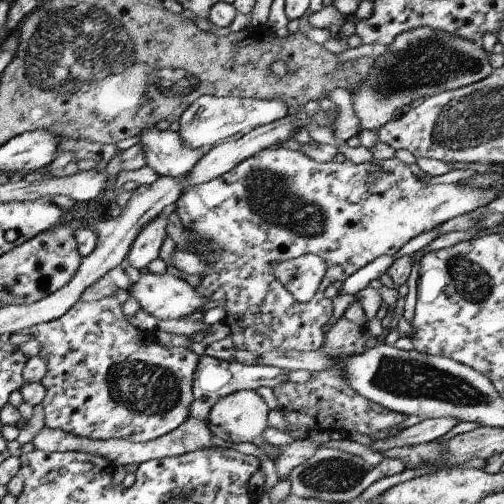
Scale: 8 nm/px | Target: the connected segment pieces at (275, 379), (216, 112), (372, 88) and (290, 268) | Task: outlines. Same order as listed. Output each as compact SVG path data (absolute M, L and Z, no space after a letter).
M205 354L200 355L193 371L190 416L206 420L211 406L230 392L235 392L239 389L255 391L259 386L267 386L267 388L274 389L280 387L286 381L287 376L284 369L271 365L242 365L237 361L224 361Z
M201 95L196 98L179 116L179 135L182 144L189 148L207 151L219 140L225 140L236 132L245 134L258 126L282 119L287 115L287 105L282 100L265 98L218 97Z
M427 27L398 34L385 48L381 55L374 58L372 70L369 70L360 87L349 93L353 112L359 119L358 132L382 127L401 106L418 105L423 98L476 83L492 71L488 54L483 48L477 48L474 42Z
M301 255L295 259L272 263L274 277L289 292L290 300L305 304L320 286L326 266L318 255Z

